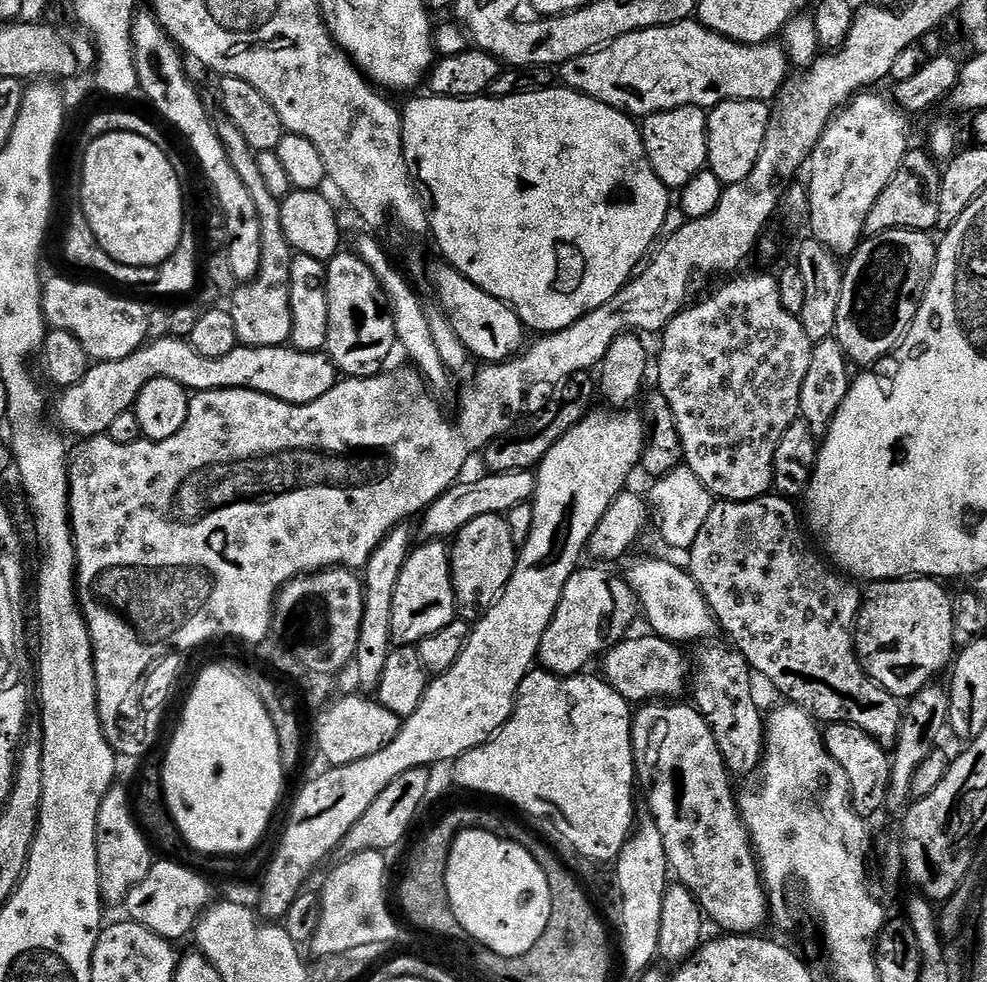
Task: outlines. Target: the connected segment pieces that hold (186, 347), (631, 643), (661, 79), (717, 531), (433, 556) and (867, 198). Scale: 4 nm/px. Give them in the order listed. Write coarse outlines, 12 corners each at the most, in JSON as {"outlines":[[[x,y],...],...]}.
{"outlines":[[[187,339],[148,340],[93,363],[63,389],[55,423],[76,438],[107,433],[146,382],[222,390],[236,364]],[[655,634],[603,653],[603,679],[629,705],[685,695],[690,656]],[[693,18],[559,65],[633,118],[775,101],[783,43]],[[780,494],[713,503],[686,567],[785,701],[896,747],[861,589]],[[449,545],[413,547],[394,590],[393,645],[457,619]],[[876,90],[812,151],[811,239],[841,258],[898,174],[909,117]]]}

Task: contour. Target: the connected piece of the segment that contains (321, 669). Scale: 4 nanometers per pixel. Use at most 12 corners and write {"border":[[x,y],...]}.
{"border":[[295,576],[272,627],[309,673],[355,661],[361,577]]}

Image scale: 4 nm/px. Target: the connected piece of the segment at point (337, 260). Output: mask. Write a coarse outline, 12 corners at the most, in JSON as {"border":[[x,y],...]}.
{"border":[[341,250],[328,269],[337,373],[379,376],[397,347],[374,270]]}

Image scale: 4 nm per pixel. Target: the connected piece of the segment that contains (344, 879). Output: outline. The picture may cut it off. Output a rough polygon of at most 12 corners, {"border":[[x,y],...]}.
{"border":[[385,853],[341,859],[319,893],[313,957],[391,945]]}

